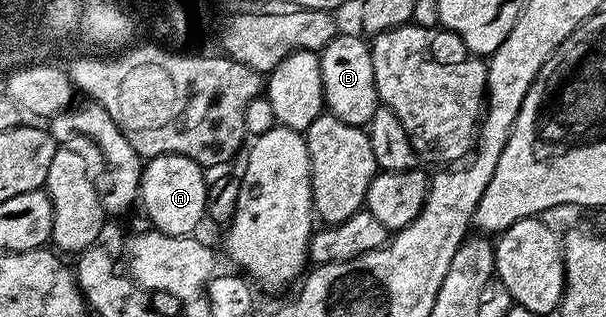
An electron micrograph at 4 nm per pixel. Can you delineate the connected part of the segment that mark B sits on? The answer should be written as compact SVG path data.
M344 32L337 35L319 52L320 70L327 112L333 117L342 119L342 123L367 127L374 119L376 110L381 108L382 102L374 83L372 50L369 42L363 36L360 37Z

